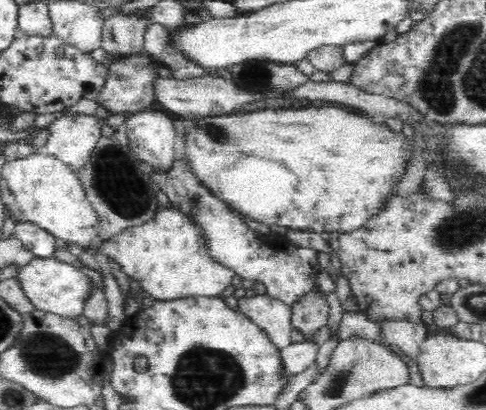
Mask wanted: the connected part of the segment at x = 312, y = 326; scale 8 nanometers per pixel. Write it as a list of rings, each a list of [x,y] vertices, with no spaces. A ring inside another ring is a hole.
[[[316,288],[309,290],[291,304],[290,312],[292,328],[312,337],[319,328],[328,324],[330,308],[326,294]]]

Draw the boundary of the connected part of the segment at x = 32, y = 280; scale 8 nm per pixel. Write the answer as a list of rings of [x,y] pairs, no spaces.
[[[34,257],[19,269],[17,279],[22,283],[26,296],[36,309],[69,319],[82,316],[87,300],[91,299],[96,290],[96,285],[90,281],[88,274],[55,257],[49,259]]]

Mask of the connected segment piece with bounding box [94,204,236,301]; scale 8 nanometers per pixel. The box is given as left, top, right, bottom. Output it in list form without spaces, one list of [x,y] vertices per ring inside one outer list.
[[[171,204],[168,208],[160,207],[148,222],[124,228],[94,250],[117,262],[152,298],[167,301],[188,297],[218,297],[226,286],[230,286],[236,276],[235,270],[218,262],[209,252],[208,245],[204,229],[199,225],[199,221],[195,220],[195,216],[192,216],[191,212],[182,212]]]

